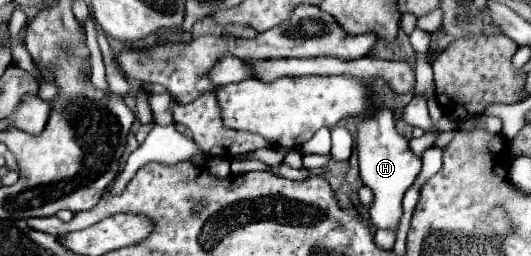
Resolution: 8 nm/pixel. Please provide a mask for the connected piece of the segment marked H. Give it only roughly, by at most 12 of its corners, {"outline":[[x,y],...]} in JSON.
{"outline":[[384,108],[358,124],[370,224],[396,232],[422,160]]}

